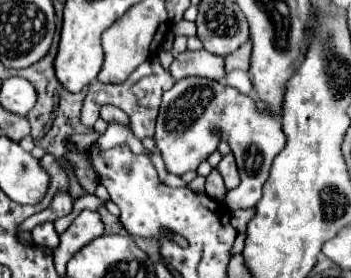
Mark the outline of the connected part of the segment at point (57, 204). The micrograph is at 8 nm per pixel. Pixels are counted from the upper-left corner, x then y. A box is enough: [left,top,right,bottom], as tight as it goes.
[19,193,73,232]

